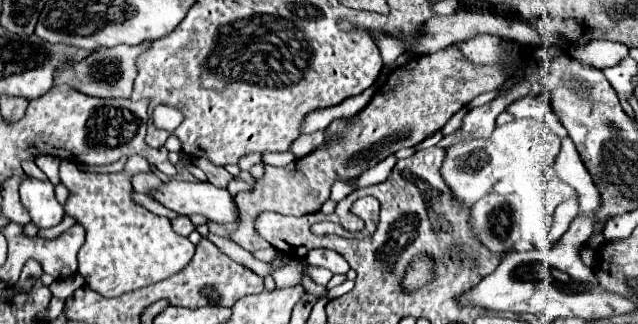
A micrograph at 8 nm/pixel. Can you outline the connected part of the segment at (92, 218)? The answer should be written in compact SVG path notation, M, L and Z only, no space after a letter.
M132 155L120 173L108 173L108 175L78 171L76 163L68 159L60 163L60 183L68 187L68 199L64 203L64 211L78 225L86 229L86 243L78 253L78 271L86 279L86 285L104 297L116 297L126 291L146 287L148 283L158 283L162 279L168 279L170 275L178 273L194 255L194 245L186 237L174 233L170 219L150 213L132 199L134 191L130 179L136 173L150 173L150 171L152 171L150 163L138 155Z

